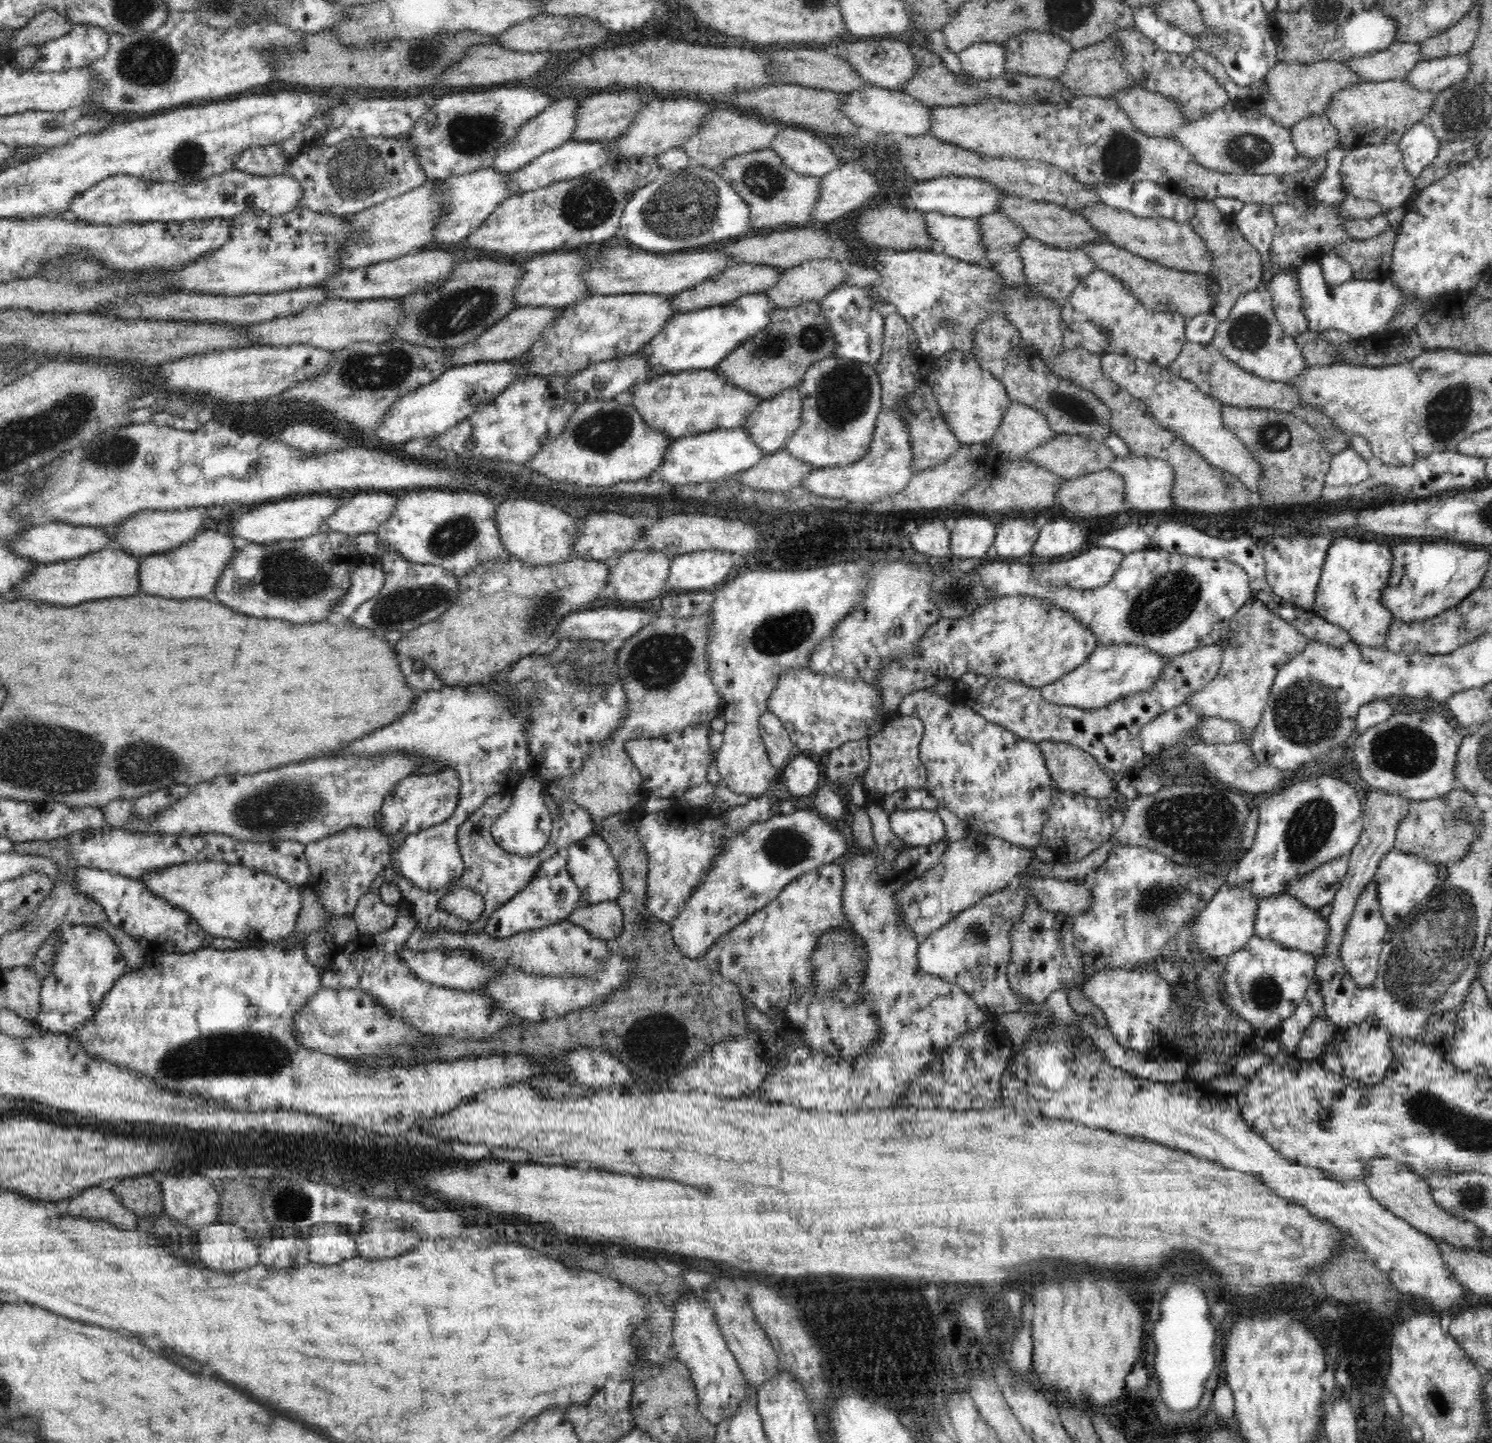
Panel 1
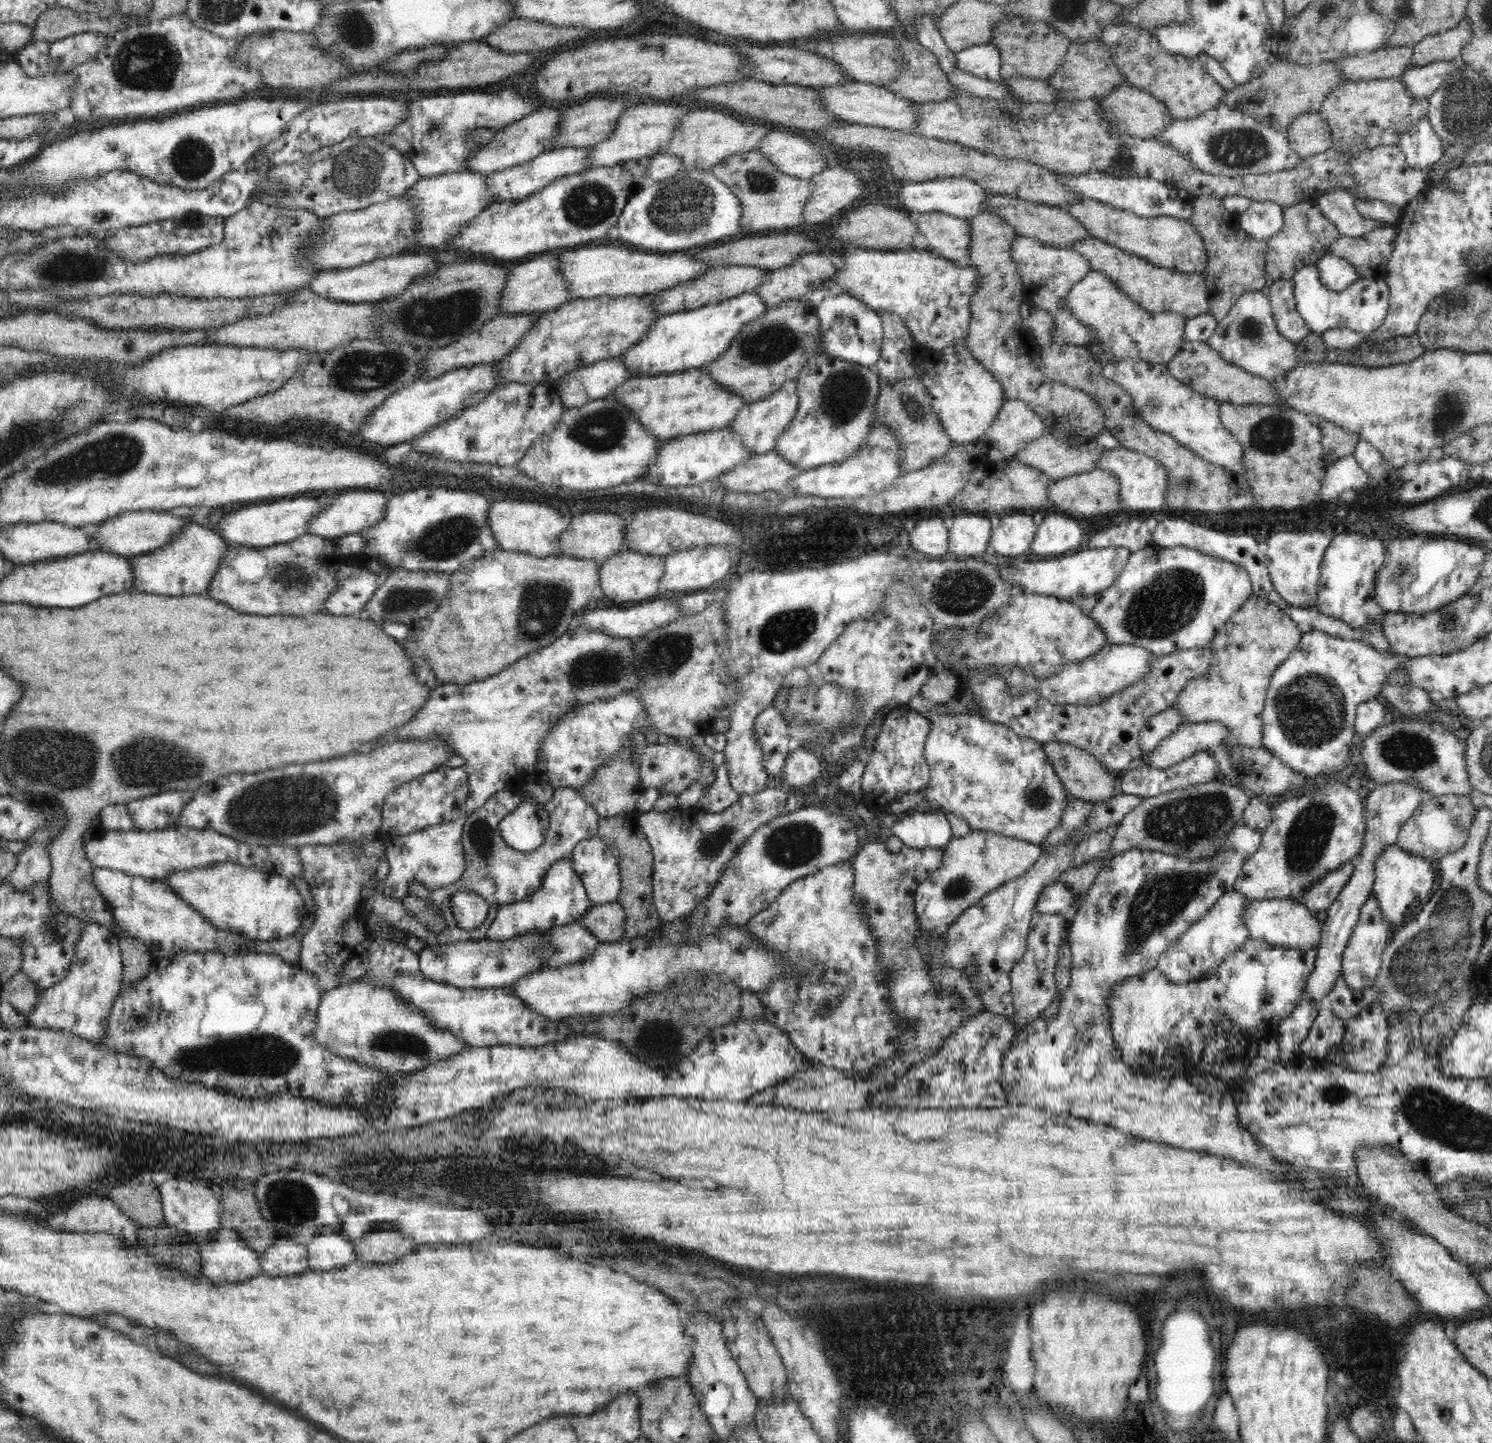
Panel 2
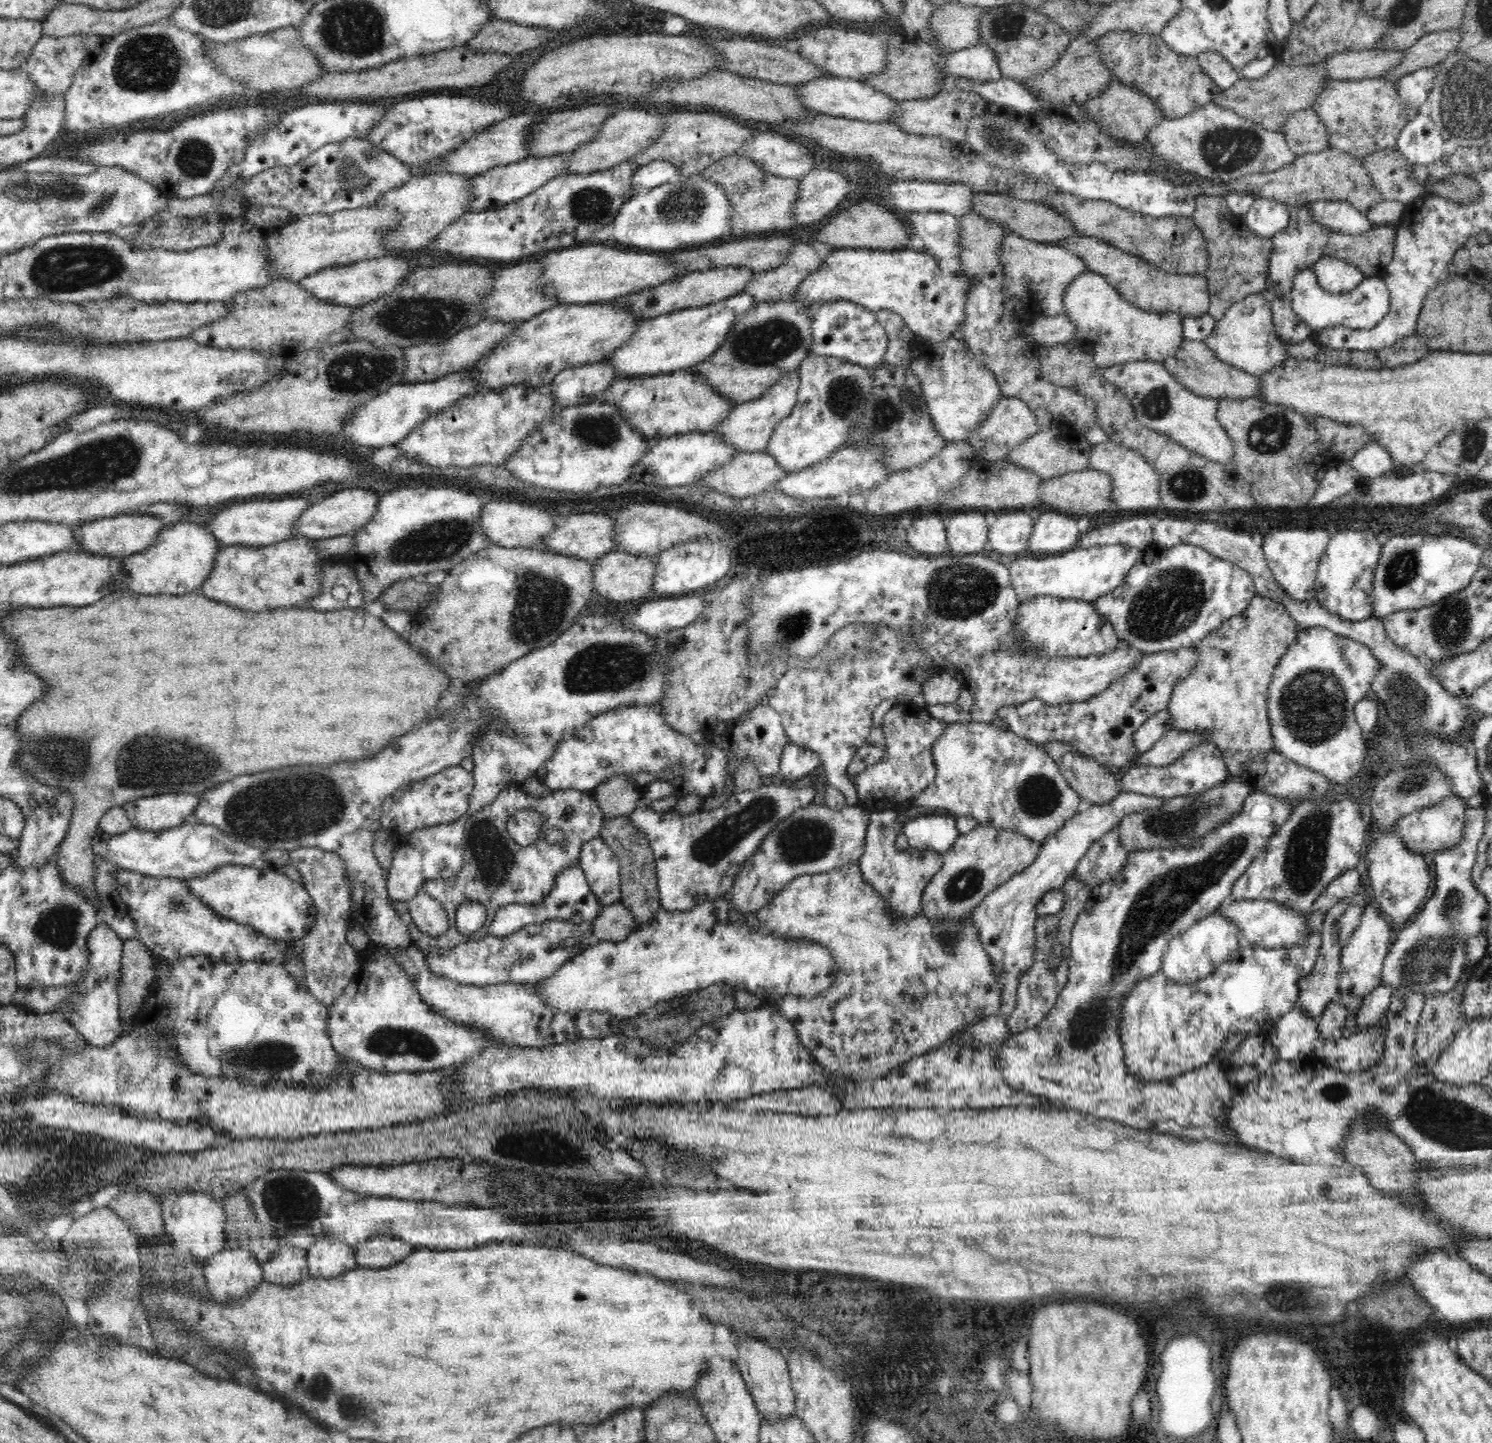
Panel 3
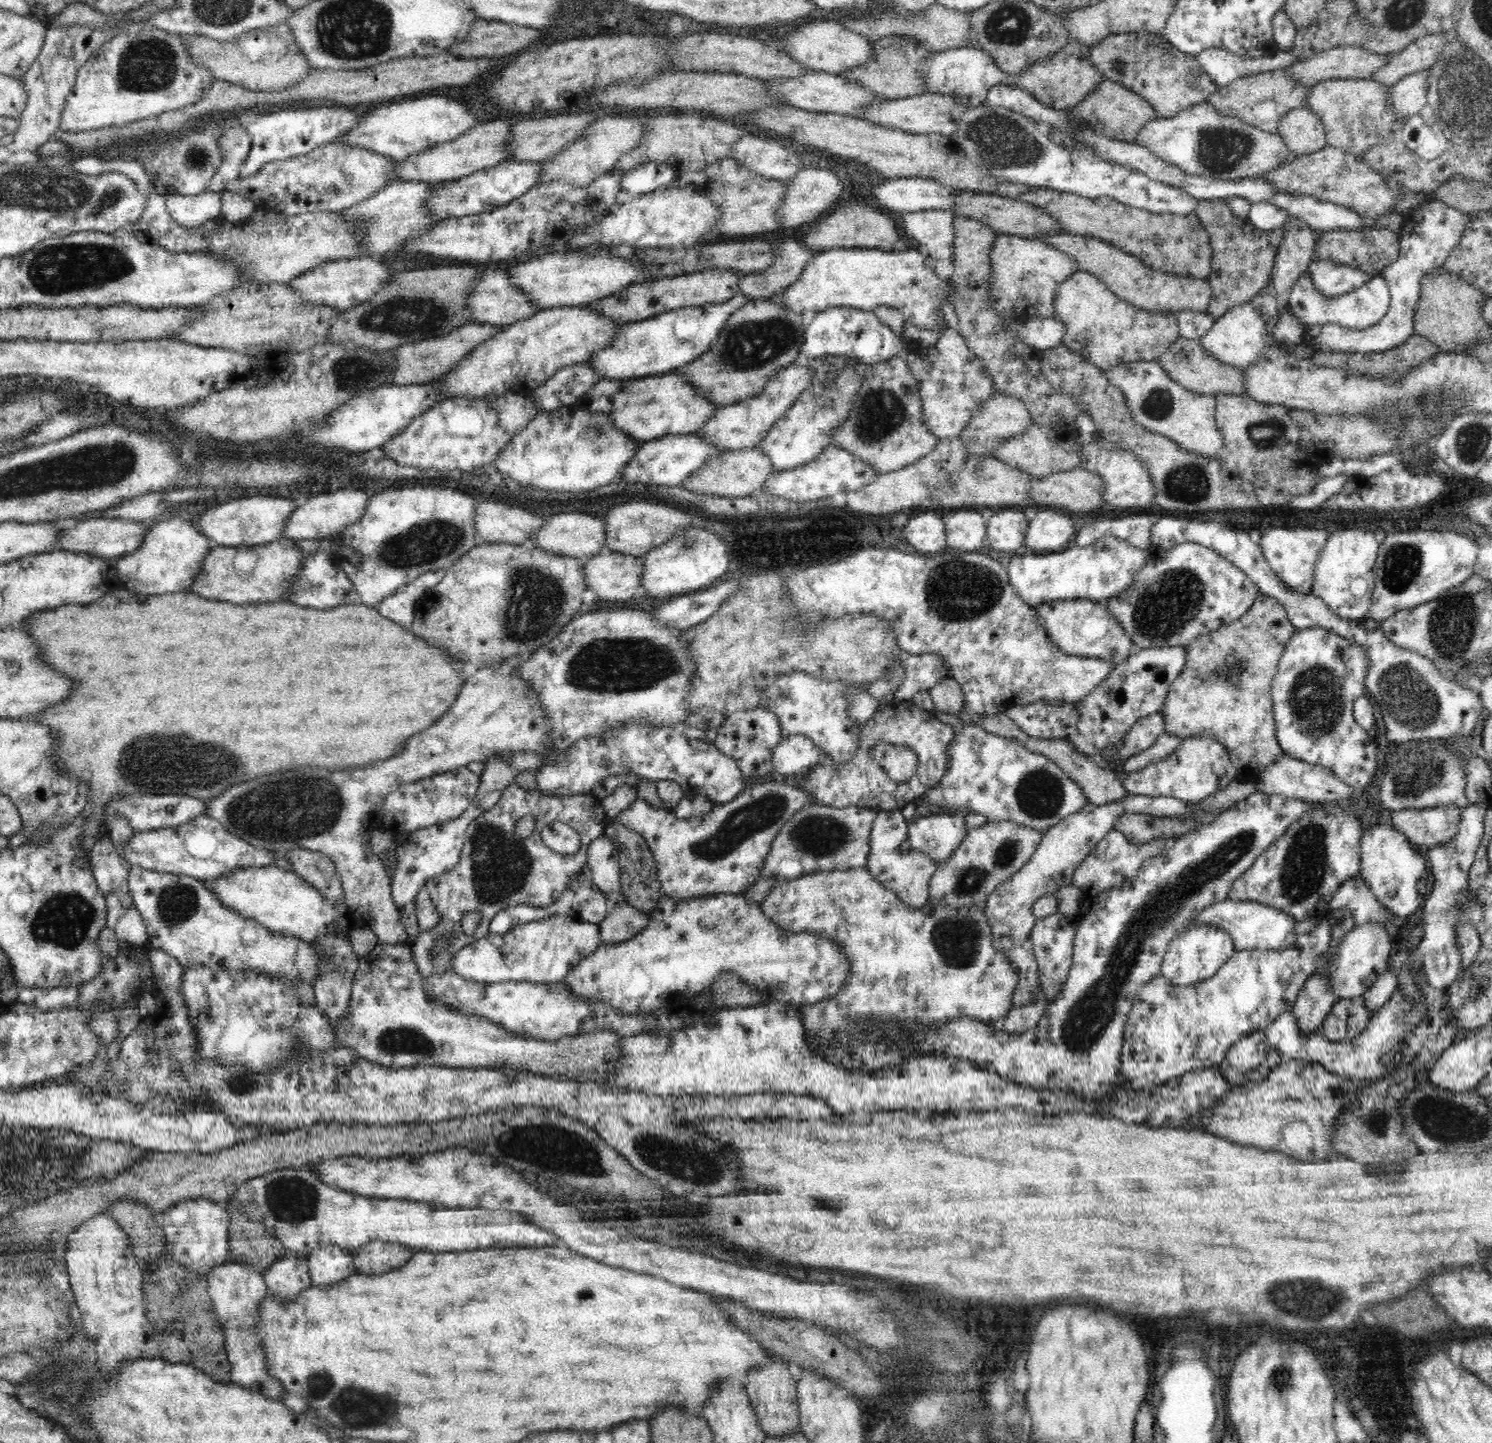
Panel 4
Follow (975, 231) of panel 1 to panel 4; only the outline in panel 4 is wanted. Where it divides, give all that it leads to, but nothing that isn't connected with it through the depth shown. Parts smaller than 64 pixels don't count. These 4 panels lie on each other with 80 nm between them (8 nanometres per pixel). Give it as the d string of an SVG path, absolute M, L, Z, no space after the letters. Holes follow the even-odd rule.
M936 210L921 211L904 214L902 216L902 226L904 232L918 244L924 244L928 250L927 264L940 280L948 281L954 272L954 220L955 214L952 211Z

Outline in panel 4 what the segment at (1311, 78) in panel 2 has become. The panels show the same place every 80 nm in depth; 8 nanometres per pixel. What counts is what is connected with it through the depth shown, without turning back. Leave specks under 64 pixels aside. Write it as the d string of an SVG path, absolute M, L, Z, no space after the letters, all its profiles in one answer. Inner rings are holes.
M1288 67L1268 71L1260 75L1234 80L1226 87L1218 87L1208 98L1219 114L1234 116L1245 124L1250 124L1266 132L1278 133L1278 124L1284 116L1295 109L1306 106L1314 86L1303 86L1288 71Z

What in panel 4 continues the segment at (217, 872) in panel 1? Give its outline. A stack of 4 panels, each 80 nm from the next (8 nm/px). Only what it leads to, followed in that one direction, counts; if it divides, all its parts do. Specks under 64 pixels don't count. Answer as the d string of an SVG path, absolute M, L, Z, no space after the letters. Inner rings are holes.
M275 865L234 869L218 878L204 880L203 885L215 892L222 906L244 918L253 918L276 934L312 941L332 931L344 931L350 936L354 929L366 928L361 916L347 911L345 898L342 902L326 900L317 888L310 886L294 871L286 871Z

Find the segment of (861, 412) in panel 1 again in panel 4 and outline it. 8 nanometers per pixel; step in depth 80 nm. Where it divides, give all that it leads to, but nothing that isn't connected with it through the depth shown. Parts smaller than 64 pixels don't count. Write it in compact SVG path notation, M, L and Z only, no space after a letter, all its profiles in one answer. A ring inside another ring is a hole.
M829 355L810 358L804 361L804 365L811 370L811 385L799 394L792 408L776 421L758 446L772 461L776 471L804 466L831 446L834 430L846 422L862 388L862 377L856 373L854 360L849 357Z

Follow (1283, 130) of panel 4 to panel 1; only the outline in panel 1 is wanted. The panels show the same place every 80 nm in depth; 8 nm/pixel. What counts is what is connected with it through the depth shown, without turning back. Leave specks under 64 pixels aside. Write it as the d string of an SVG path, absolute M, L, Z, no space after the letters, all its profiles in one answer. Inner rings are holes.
M1327 114L1310 116L1290 129L1292 143L1301 156L1319 159L1339 147L1339 136Z

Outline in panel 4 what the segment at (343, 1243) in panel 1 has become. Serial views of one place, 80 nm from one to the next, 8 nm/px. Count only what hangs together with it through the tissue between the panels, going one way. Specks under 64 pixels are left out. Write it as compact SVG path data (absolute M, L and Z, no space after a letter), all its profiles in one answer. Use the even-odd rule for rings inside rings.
M320 1245L308 1256L309 1273L314 1285L327 1287L338 1284L356 1272L353 1255L336 1245Z

